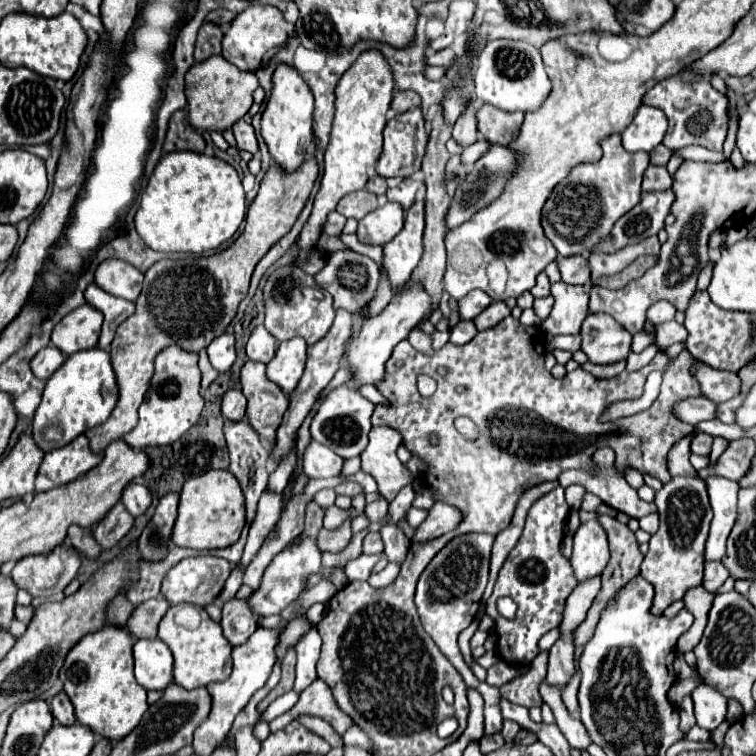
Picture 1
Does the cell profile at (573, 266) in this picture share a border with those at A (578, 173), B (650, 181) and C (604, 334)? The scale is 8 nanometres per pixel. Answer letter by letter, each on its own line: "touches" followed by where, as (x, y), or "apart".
A: touches (572, 254)
B: apart
C: apart

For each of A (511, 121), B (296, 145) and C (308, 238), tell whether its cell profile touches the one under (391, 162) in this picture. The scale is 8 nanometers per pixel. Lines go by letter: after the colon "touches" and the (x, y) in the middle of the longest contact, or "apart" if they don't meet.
A: apart
B: apart
C: touches (382, 140)

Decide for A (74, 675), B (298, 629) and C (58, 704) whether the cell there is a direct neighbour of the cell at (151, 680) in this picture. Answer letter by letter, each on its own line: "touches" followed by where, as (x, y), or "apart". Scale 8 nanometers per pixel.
A: touches (133, 668)
B: apart
C: apart

